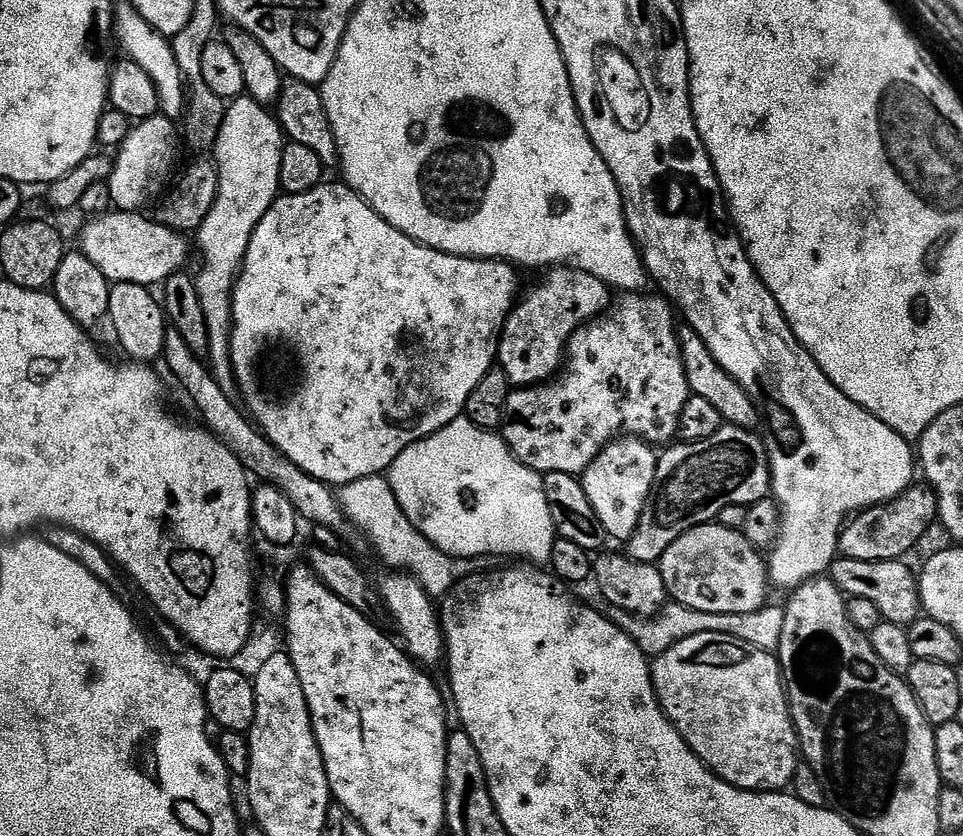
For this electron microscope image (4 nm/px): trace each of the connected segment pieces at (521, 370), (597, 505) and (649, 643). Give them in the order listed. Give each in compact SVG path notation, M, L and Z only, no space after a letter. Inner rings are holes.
M556 266L545 271L544 281L534 285L525 294L524 301L522 296L508 313L508 321L500 333L498 364L507 374L509 385L535 386L551 381L561 371L564 343L581 327L576 321L576 275L580 271L575 266ZM560 322L564 326L560 326Z
M632 434L613 439L582 474L582 483L586 496L590 498L590 506L594 506L598 518L602 518L602 524L606 526L613 541L626 542L631 538L642 518L644 507L648 504L648 497L652 494L658 456L647 447L651 448L643 439Z
M672 602L651 618L637 618L624 614L619 617L618 623L645 654L655 658L661 656L666 650L670 650L670 646L694 634L710 634L711 632L725 632L734 638L742 638L742 642L750 642L759 648L779 649L786 636L784 613L783 607L765 606L750 614L706 614L706 610L694 610L682 603Z

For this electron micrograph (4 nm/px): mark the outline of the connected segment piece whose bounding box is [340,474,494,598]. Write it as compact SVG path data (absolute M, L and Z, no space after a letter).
M387 475L363 476L354 482L343 485L340 500L344 503L343 511L360 528L369 532L374 543L384 552L393 552L407 571L436 598L443 598L464 579L465 576L474 576L489 571L494 560L491 556L480 556L476 560L457 561L455 556L448 556L438 550L422 535L419 530L406 518L394 490L390 486Z

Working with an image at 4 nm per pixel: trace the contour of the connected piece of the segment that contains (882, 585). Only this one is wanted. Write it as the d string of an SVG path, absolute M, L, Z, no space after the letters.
M837 558L832 561L830 579L845 597L861 596L870 598L878 606L881 617L903 626L911 625L921 615L922 608L918 603L918 584L914 572L900 560L849 560Z

